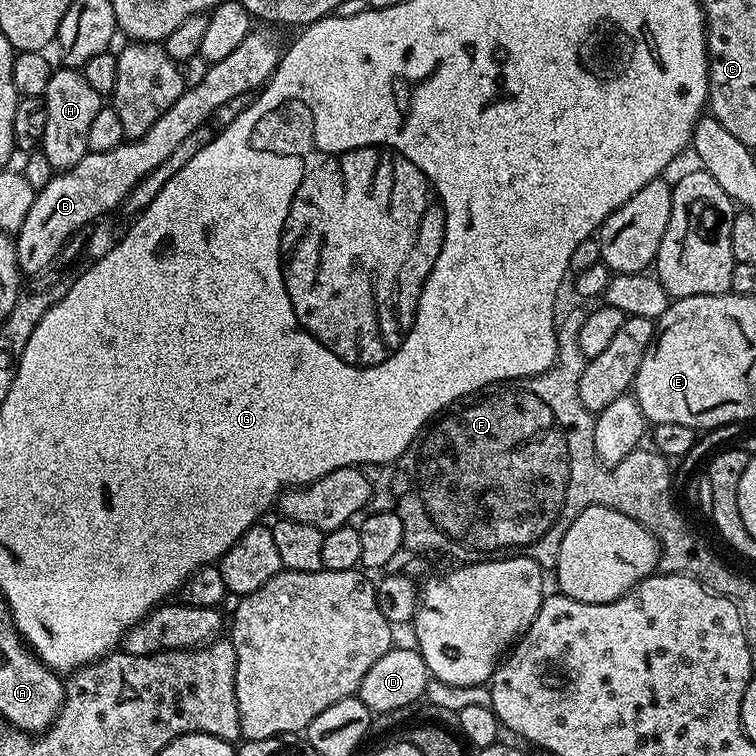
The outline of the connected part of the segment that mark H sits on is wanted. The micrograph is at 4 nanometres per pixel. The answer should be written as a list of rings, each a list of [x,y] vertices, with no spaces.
[[[65,66],[53,71],[43,98],[46,102],[46,134],[42,150],[53,170],[57,173],[65,172],[78,165],[89,152],[86,134],[90,134],[90,125],[94,123],[102,106],[102,98],[98,90],[93,90],[90,82],[86,82],[83,71]]]

